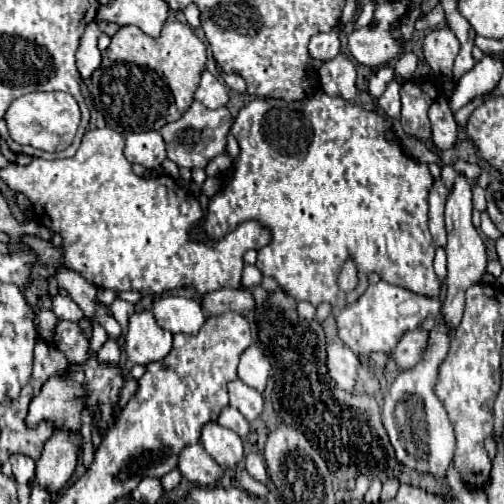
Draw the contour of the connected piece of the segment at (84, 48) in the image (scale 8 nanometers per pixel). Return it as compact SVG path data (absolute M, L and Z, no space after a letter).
M92 21L84 35L82 35L82 43L80 49L76 53L76 65L80 71L80 77L88 83L88 79L92 77L92 73L98 69L100 65L100 49L98 49L98 37L100 37L100 27L96 21Z

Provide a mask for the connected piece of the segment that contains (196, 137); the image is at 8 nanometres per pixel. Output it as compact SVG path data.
M192 101L188 111L172 123L166 123L160 131L168 147L168 159L172 159L178 167L206 167L212 157L226 149L226 133L232 127L232 117L226 107L206 109L200 101Z

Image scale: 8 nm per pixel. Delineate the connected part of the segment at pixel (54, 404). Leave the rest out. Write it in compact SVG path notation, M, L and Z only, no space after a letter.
M88 351L88 359L84 363L68 363L64 373L50 377L44 385L38 397L32 399L28 415L26 415L26 425L36 427L42 421L50 421L54 429L64 429L64 431L80 431L82 429L82 419L80 413L84 409L90 411L94 417L96 411L100 411L100 435L106 435L110 427L116 425L116 403L120 389L124 385L124 375L118 363L100 363L94 351Z

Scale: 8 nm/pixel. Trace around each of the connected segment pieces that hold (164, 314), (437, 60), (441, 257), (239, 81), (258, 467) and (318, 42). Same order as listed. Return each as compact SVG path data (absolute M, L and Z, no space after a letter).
M166 295L152 301L152 313L162 329L172 333L198 333L206 315L198 301L184 295Z
M446 27L430 31L422 43L424 61L440 79L452 77L452 65L454 65L454 57L458 55L458 49L460 49L458 39Z
M438 247L438 249L436 249L434 267L436 267L436 271L438 271L440 281L444 281L444 277L446 277L446 253L444 253L444 249L442 249L442 247Z
M217 63L216 69L218 70L218 73L223 77L225 83L228 83L228 87L230 87L230 89L236 89L236 91L240 91L240 93L244 93L244 91L246 91L246 83L244 83L244 79L242 79L240 75L236 73L224 73L224 71L218 67Z
M250 453L246 456L245 468L254 479L267 484L268 477L263 457L260 454Z
M336 29L330 33L318 33L310 39L310 57L316 61L330 61L340 53L340 41Z

